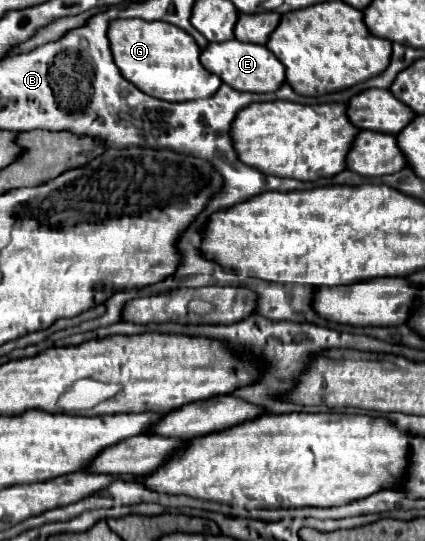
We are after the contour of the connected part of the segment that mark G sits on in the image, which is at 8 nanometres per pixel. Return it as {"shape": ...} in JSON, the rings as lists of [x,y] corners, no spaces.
{"shape":[[[129,18],[129,20],[113,20],[109,24],[109,42],[113,60],[129,82],[133,82],[141,92],[167,100],[167,102],[187,102],[187,100],[199,100],[199,98],[211,98],[219,86],[219,76],[213,76],[211,72],[205,72],[199,62],[199,46],[181,28],[169,24],[169,22],[147,22],[141,18]]]}

